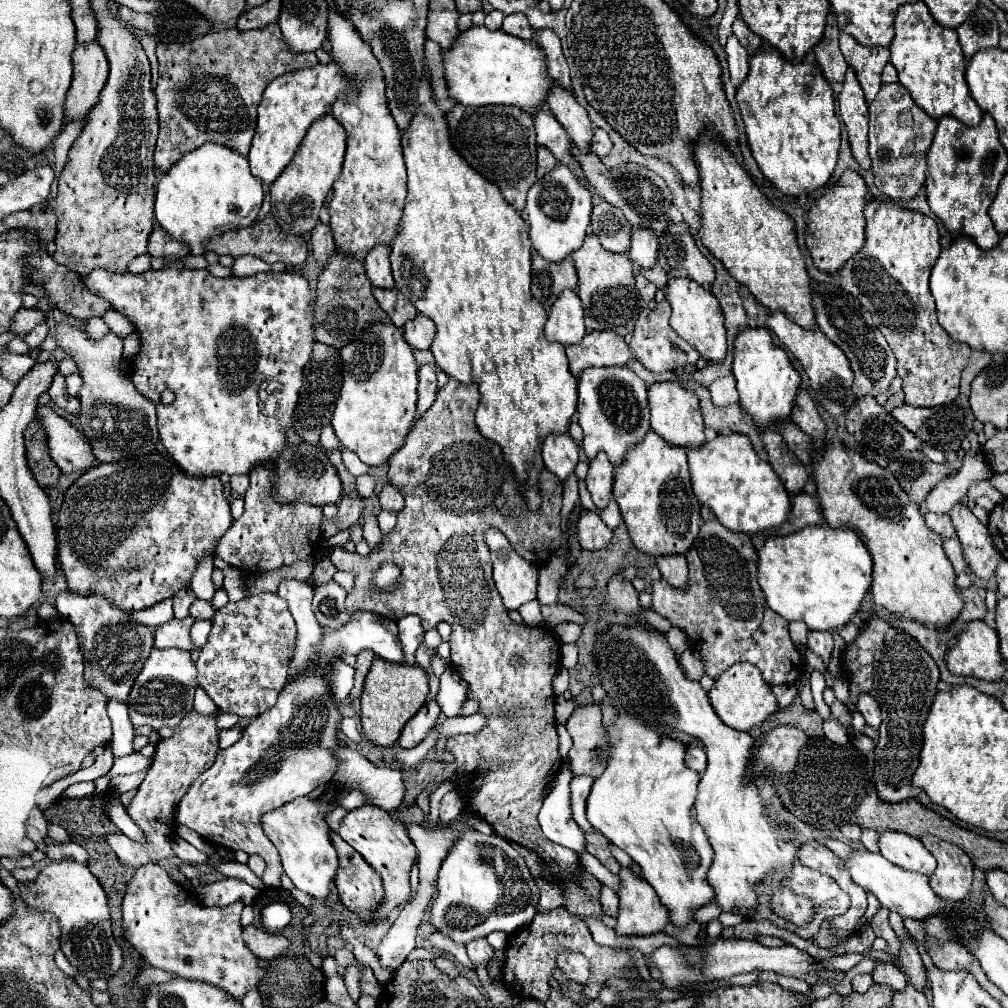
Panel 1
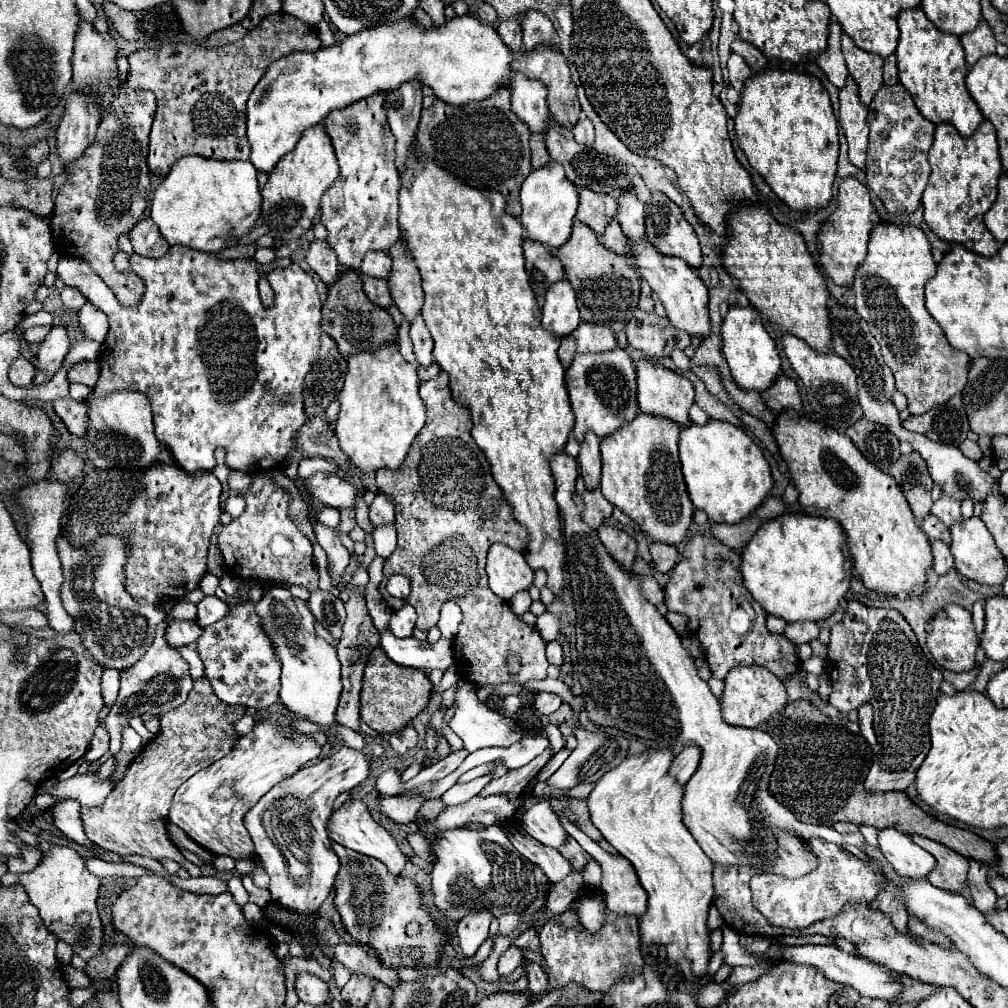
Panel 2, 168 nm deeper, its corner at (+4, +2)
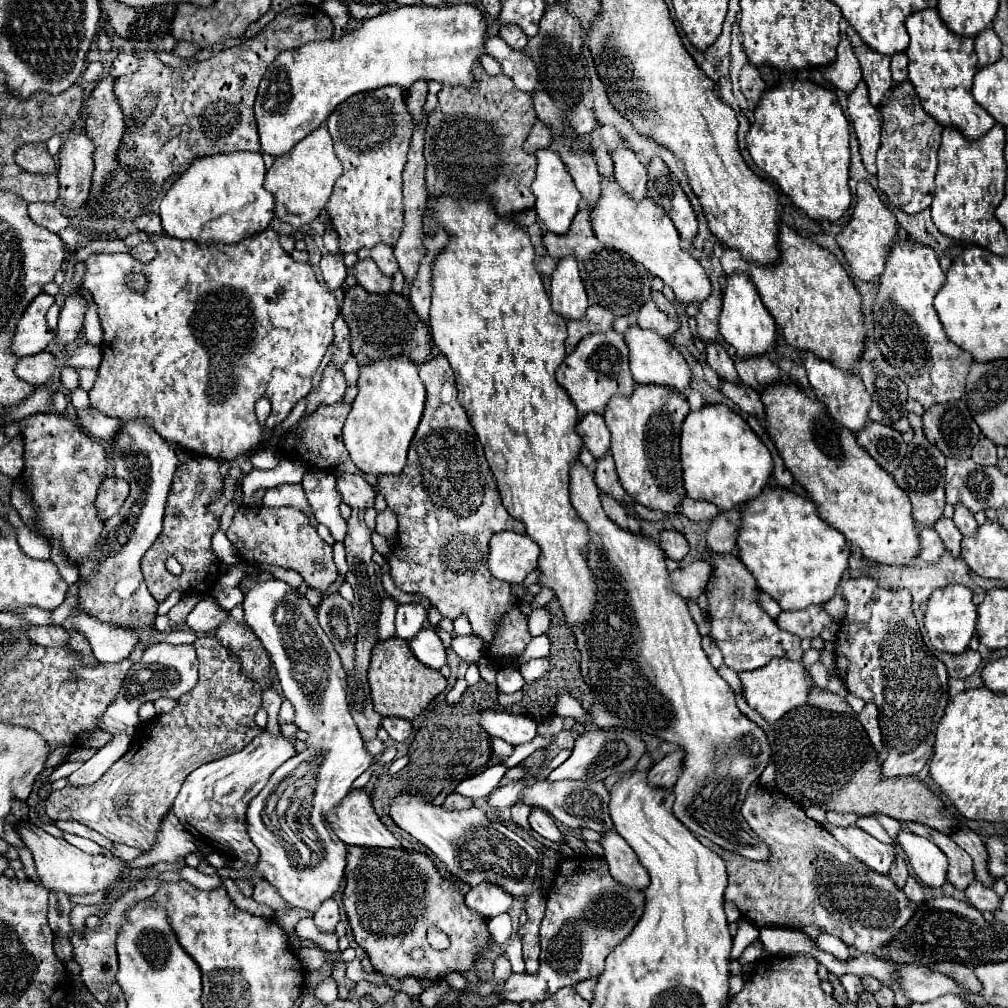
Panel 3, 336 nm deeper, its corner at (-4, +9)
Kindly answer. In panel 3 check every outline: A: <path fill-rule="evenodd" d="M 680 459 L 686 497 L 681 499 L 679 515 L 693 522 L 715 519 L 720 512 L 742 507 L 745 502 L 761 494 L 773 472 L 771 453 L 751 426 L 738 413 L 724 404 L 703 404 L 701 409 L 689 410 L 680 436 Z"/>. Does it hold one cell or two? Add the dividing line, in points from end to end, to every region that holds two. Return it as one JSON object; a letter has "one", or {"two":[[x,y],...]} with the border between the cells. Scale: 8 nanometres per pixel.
{"A":{"two":[[686,497],[689,496],[694,499],[711,502],[720,511]]}}

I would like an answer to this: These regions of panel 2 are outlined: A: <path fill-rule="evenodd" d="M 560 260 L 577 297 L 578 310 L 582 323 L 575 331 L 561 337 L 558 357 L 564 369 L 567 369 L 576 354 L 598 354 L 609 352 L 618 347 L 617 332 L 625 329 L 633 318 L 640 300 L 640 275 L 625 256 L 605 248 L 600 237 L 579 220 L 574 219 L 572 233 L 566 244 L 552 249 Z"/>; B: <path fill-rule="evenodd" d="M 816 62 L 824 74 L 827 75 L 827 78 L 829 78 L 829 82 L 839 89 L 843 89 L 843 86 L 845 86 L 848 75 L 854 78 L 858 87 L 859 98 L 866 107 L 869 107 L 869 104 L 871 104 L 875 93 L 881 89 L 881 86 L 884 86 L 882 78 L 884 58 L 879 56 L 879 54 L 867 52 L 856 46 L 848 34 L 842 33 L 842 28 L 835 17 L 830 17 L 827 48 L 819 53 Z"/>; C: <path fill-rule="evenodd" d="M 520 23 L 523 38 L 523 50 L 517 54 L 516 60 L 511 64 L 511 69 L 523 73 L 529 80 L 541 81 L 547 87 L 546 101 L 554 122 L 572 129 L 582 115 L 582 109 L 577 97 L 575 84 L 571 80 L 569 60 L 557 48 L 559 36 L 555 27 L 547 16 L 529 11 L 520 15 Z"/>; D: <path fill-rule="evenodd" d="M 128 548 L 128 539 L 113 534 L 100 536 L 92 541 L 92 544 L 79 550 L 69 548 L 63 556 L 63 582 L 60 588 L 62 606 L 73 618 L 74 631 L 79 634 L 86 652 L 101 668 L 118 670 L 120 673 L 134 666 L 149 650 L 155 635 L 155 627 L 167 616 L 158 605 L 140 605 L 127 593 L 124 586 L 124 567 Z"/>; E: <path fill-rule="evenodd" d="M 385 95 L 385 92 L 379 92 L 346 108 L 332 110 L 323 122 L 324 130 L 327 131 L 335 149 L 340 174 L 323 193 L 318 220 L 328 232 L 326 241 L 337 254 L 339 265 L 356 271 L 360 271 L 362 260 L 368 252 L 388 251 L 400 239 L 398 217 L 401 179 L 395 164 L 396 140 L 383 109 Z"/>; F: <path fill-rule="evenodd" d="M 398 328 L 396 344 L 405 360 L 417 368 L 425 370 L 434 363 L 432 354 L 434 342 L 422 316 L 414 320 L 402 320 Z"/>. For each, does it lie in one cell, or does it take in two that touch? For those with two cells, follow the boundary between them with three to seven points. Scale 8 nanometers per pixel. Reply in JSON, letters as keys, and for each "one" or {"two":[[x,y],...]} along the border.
{"A":{"two":[[582,322],[588,321],[608,325],[614,333]]},"B":{"two":[[842,33],[839,41],[840,51],[849,74]]},"C":{"two":[[556,48],[542,44],[528,51],[523,50]]},"D":"one","E":"one","F":{"two":[[410,321],[408,336],[418,367]]}}

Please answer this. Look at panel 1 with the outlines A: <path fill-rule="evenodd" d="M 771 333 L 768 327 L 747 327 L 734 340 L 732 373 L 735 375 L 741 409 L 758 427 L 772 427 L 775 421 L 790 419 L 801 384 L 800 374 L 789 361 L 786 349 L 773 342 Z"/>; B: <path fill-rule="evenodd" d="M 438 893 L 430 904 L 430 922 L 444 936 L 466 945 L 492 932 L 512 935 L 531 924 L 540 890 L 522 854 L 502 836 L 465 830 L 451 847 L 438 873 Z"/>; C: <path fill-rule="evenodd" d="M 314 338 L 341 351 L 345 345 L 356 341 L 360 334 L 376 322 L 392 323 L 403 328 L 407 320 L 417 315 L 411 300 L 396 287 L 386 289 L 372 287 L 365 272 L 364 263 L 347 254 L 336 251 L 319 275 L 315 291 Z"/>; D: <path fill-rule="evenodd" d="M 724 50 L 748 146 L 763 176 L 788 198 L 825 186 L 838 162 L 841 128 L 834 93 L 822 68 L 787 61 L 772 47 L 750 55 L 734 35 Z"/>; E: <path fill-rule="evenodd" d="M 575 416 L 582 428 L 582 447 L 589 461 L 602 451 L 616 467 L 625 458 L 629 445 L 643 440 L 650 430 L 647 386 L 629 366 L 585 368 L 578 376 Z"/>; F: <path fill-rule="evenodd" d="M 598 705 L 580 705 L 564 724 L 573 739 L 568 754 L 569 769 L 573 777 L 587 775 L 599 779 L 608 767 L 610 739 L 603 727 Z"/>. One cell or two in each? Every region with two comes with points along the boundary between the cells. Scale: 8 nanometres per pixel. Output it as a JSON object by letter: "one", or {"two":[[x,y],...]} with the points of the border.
{"A":"one","B":"one","C":{"two":[[372,287],[371,291],[374,299],[389,317],[390,322]]},"D":{"two":[[750,55],[745,79],[737,89]]},"E":"one","F":"one"}

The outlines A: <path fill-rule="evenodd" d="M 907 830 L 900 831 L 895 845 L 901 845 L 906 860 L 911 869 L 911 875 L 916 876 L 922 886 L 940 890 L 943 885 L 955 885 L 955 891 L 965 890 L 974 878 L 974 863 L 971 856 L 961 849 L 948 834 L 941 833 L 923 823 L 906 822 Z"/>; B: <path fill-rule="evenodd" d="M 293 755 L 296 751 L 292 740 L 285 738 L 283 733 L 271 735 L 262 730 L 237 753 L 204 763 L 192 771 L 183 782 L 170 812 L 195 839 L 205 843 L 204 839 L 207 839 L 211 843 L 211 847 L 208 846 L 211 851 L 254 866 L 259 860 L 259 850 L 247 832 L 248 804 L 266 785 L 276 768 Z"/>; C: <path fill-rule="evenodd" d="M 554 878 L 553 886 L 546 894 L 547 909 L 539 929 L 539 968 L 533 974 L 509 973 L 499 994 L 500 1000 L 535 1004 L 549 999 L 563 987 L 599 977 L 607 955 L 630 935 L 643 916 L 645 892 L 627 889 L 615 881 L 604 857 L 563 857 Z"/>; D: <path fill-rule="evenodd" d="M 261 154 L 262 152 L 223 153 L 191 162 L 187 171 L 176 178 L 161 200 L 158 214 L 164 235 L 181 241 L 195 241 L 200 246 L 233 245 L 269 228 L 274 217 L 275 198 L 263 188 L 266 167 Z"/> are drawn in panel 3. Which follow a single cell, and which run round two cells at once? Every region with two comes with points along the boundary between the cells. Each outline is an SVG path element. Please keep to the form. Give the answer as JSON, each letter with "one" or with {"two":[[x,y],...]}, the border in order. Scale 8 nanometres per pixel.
{"A":{"two":[[907,830],[928,838],[946,856],[946,879],[948,882]]},"B":"one","C":"one","D":"one"}

